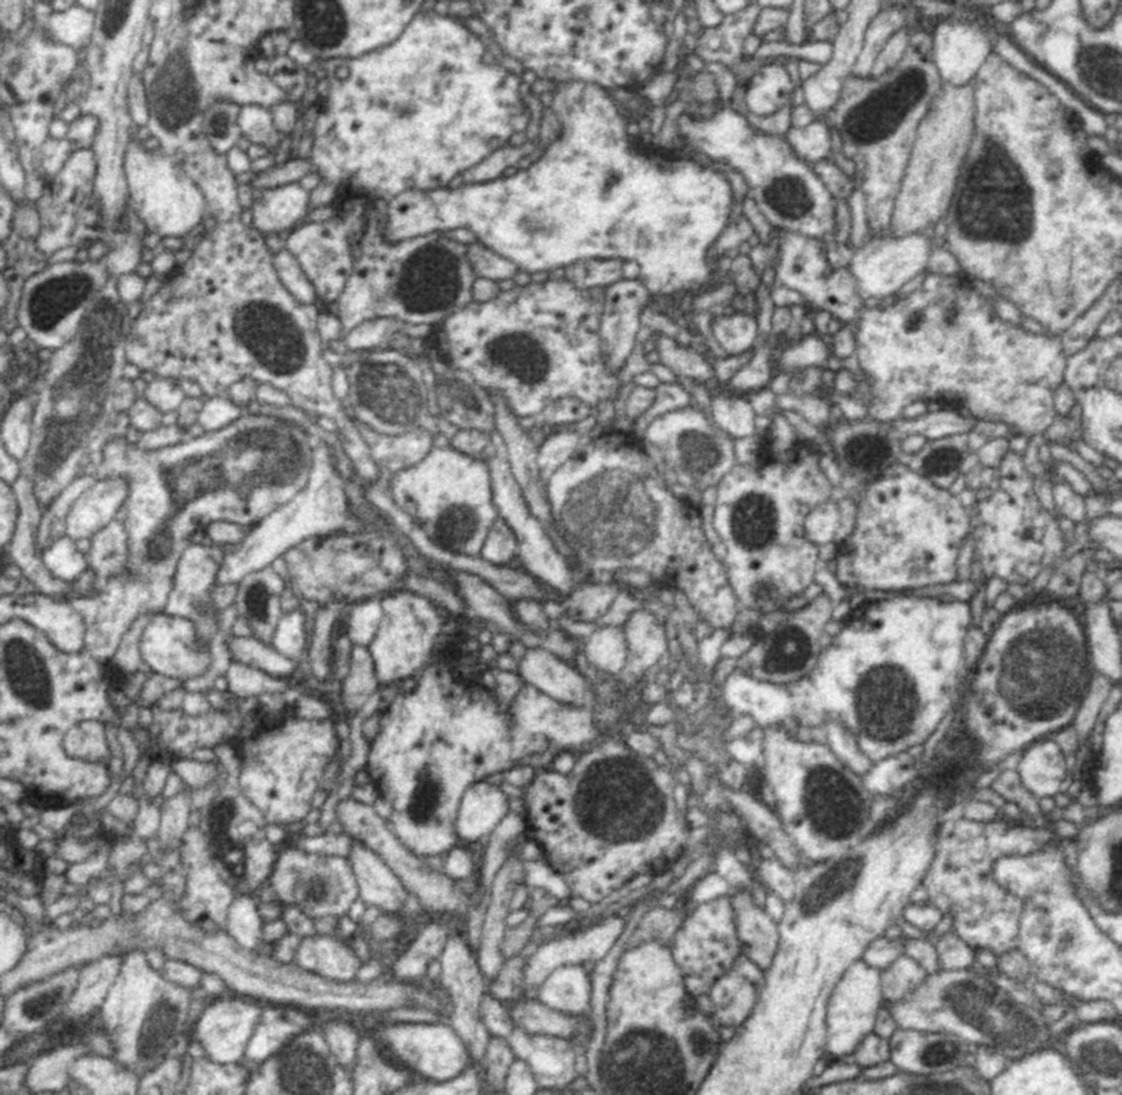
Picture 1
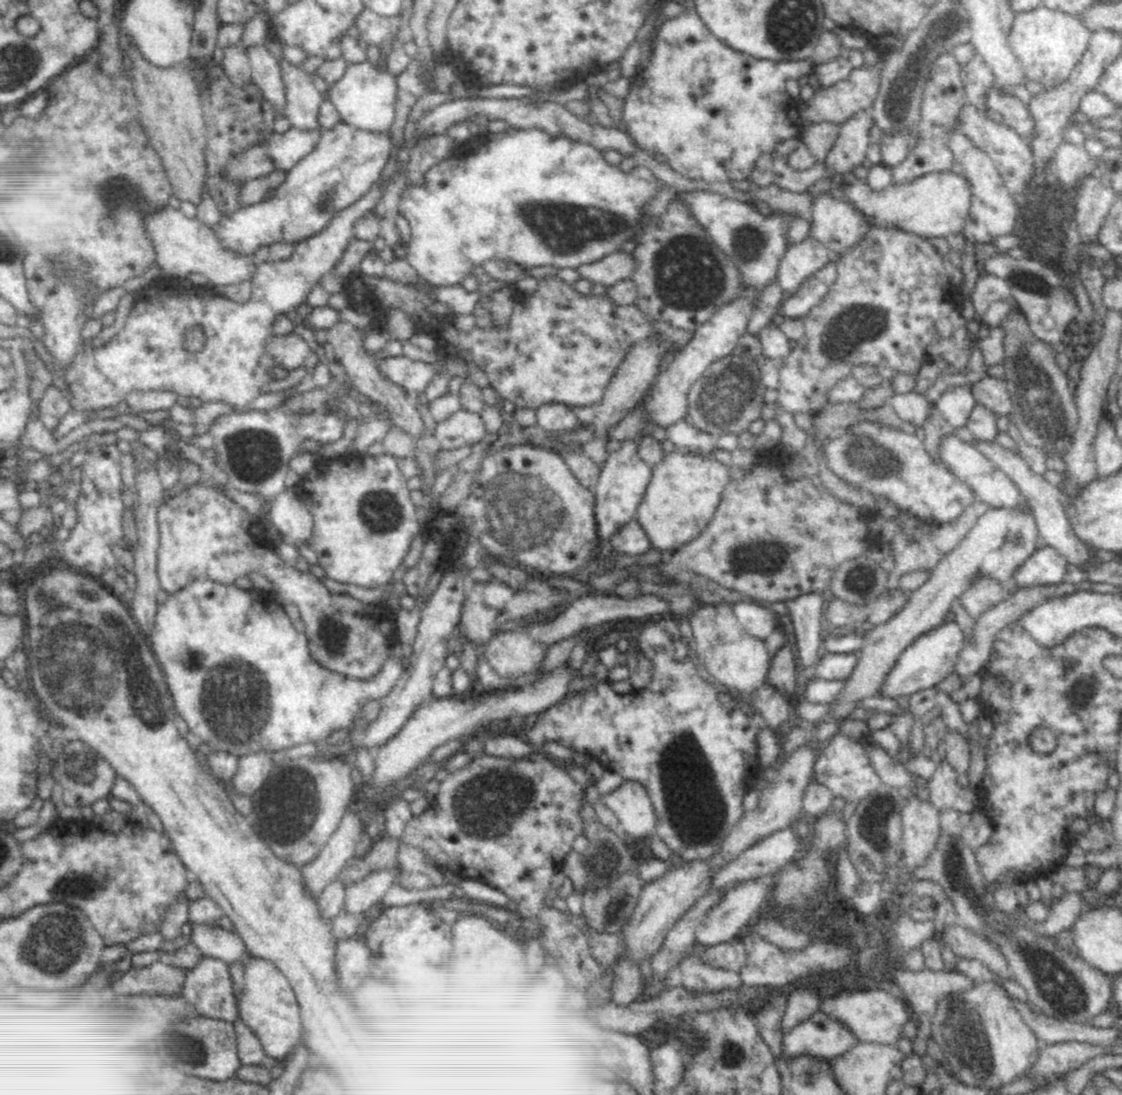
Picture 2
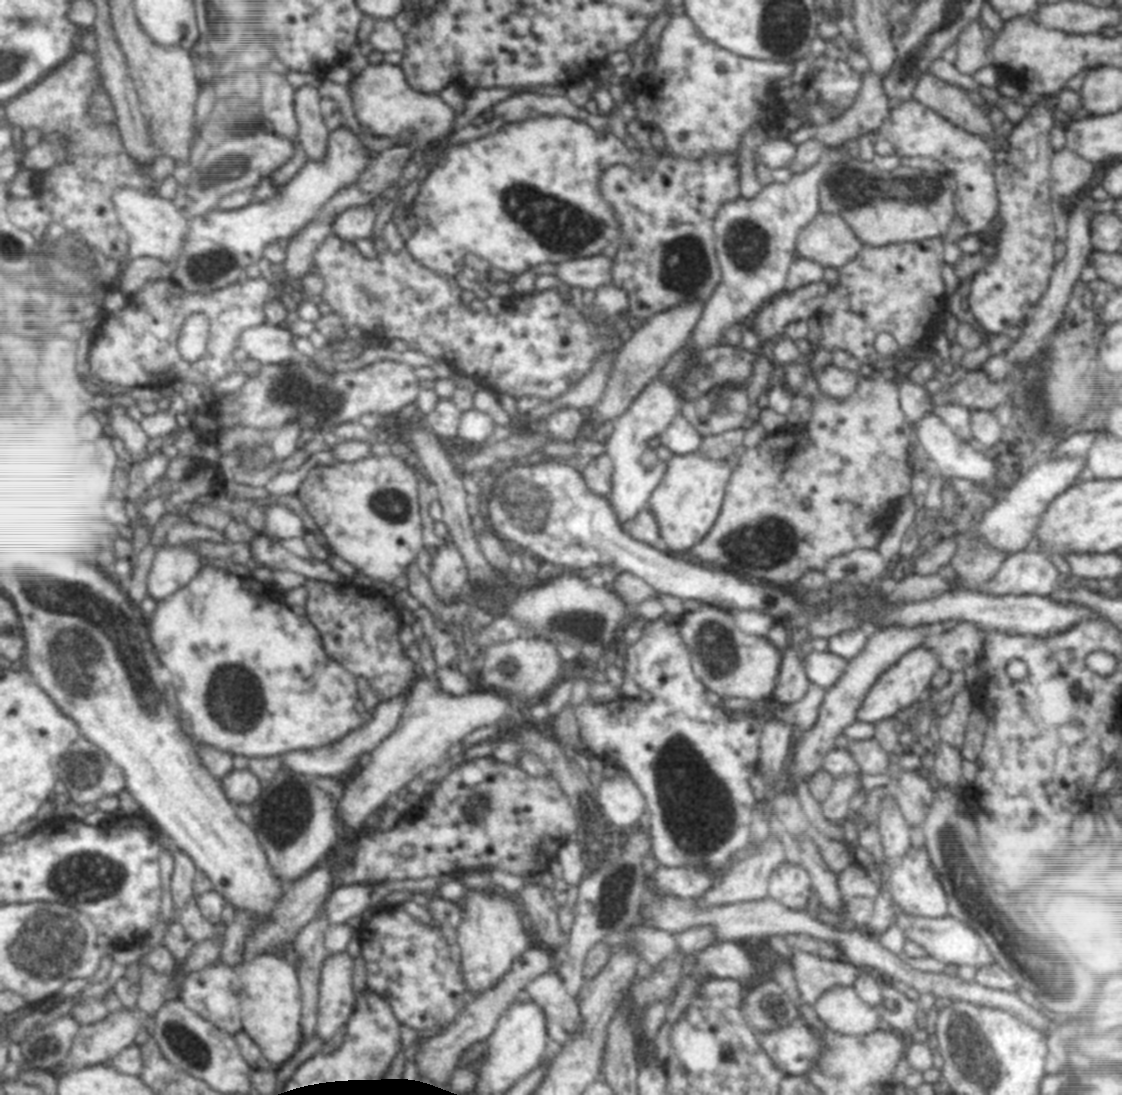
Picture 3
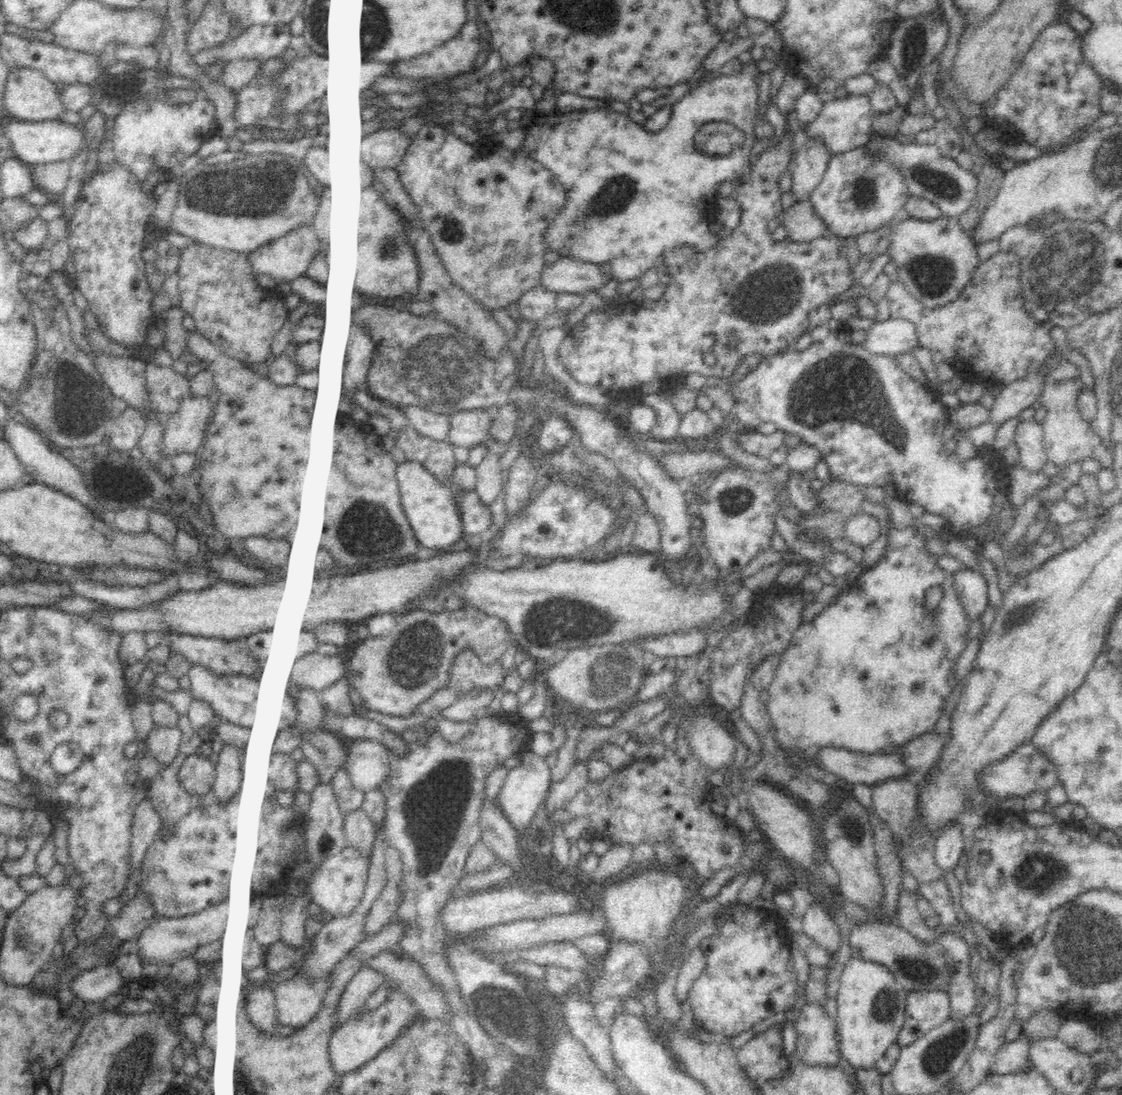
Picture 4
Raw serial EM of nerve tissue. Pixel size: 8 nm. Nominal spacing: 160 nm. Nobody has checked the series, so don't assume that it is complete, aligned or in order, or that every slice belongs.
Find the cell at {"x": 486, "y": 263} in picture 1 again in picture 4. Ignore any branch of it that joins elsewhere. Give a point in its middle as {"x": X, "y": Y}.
{"x": 567, "y": 276}

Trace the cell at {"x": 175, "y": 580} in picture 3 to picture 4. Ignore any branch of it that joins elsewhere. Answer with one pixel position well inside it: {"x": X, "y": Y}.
{"x": 972, "y": 589}

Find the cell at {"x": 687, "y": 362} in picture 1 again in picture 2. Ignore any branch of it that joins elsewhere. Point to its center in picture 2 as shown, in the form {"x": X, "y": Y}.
{"x": 414, "y": 377}

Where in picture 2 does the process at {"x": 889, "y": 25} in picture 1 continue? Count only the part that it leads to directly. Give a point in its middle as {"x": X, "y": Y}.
{"x": 267, "y": 75}

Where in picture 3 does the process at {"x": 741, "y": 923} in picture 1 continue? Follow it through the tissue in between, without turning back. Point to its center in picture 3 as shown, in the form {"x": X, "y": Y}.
{"x": 337, "y": 996}

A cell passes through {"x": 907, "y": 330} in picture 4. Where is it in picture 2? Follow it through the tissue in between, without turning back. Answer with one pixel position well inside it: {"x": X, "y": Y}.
{"x": 290, "y": 352}

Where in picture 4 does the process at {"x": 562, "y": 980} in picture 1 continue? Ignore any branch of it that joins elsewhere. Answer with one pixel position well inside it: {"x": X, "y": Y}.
{"x": 645, "y": 1062}

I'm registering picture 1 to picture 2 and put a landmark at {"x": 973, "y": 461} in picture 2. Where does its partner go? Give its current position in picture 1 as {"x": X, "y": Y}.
{"x": 148, "y": 461}

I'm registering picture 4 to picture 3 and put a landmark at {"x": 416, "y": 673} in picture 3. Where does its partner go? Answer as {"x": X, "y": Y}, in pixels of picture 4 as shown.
{"x": 708, "y": 673}

